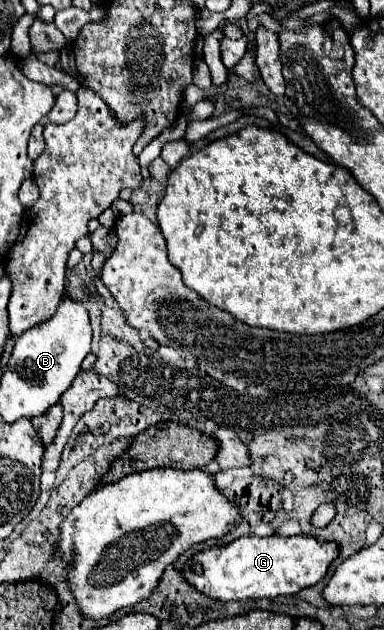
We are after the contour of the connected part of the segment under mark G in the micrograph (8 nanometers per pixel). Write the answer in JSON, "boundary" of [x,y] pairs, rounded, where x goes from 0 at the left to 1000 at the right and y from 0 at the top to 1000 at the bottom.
{"boundary":[[[622,852],[591,865],[565,865],[539,875],[508,878],[487,903],[523,903],[523,910],[487,913],[487,922],[534,948],[565,954],[643,954],[643,951],[711,951],[727,944],[768,944],[789,932],[820,929],[846,916],[862,890],[878,884],[872,862],[831,865],[826,856],[773,852]]]}

